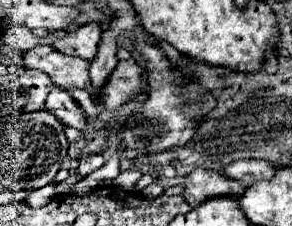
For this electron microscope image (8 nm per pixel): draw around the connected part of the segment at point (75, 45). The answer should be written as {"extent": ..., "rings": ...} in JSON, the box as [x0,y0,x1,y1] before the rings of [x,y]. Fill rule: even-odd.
{"extent":[53,23,101,61],"rings":[[[87,23],[79,27],[75,33],[67,33],[65,37],[55,39],[53,47],[57,47],[57,51],[61,51],[63,55],[73,55],[91,61],[97,55],[99,39],[101,39],[101,25]]]}

